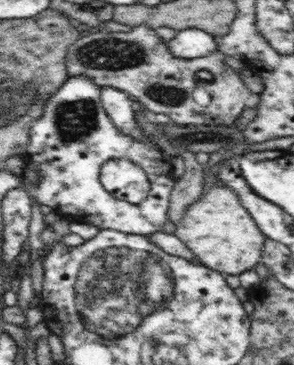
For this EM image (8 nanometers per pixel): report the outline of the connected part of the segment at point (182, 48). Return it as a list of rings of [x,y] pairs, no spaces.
[[[200,29],[180,30],[167,42],[173,55],[182,59],[196,59],[217,50],[218,38]]]

